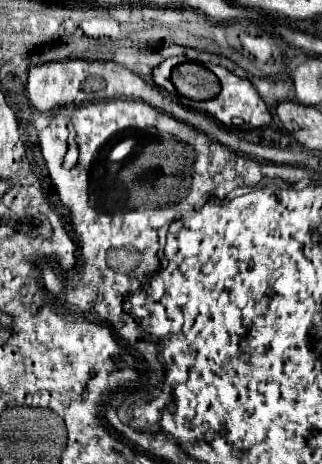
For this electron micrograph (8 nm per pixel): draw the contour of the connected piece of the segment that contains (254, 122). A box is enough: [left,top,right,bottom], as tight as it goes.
[180,66,272,128]

